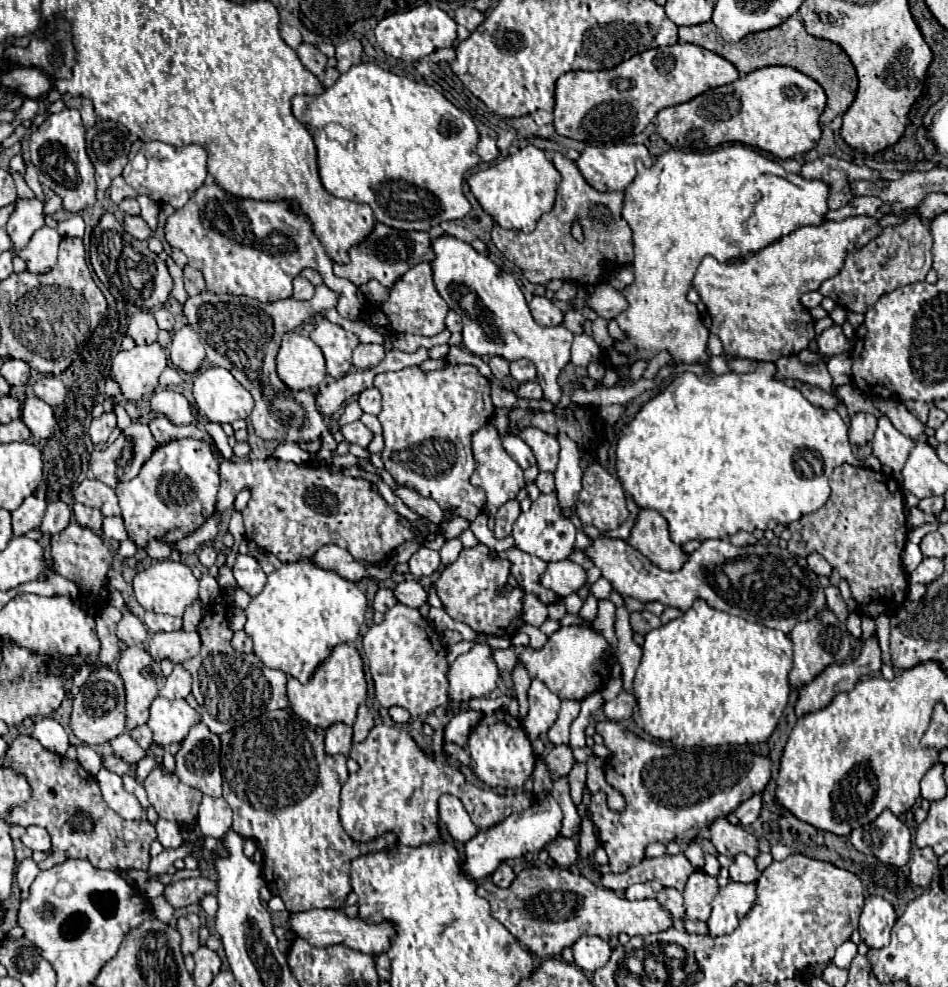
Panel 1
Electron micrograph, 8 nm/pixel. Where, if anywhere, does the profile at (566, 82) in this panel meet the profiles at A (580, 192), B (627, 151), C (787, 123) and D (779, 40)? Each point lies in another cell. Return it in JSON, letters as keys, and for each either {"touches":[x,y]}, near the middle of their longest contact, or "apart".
{"A":"apart","B":{"touches":[605,145]},"C":{"touches":[695,96]},"D":{"touches":[715,54]}}

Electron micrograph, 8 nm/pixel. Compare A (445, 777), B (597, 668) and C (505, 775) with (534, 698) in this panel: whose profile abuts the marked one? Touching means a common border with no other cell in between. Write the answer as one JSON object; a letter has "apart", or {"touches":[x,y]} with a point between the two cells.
{"A":"apart","B":{"touches":[547,687]},"C":{"touches":[525,732]}}

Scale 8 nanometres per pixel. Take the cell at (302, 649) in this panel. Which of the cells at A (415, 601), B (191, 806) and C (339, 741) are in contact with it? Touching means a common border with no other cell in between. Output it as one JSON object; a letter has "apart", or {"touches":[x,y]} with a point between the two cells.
{"A":"apart","B":"apart","C":"apart"}

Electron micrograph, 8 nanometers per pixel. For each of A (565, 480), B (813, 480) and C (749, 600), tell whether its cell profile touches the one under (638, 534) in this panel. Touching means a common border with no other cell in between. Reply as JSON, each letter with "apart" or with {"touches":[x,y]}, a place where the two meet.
{"A":"apart","B":{"touches":[666,523]},"C":{"touches":[651,562]}}

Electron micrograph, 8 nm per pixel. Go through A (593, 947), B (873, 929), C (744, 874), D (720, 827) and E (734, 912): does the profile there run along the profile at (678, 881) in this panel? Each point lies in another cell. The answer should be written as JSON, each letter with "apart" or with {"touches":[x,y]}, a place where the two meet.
{"A":"apart","B":"apart","C":"apart","D":"apart","E":"apart"}

